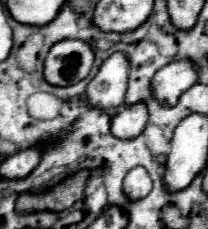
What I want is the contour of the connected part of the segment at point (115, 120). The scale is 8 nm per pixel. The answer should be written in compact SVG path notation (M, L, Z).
M144 103L122 105L112 113L112 135L118 139L136 139L148 123L148 111Z

